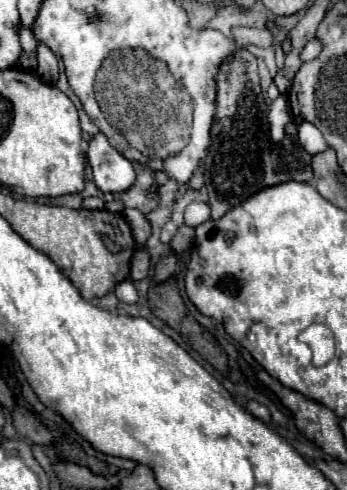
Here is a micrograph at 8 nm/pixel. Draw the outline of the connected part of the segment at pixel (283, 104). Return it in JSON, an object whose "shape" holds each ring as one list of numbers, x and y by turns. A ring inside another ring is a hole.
{"shape":[[280,95,278,99,274,99,270,111,268,111,268,125,270,125,270,141,272,145,280,145,284,139,284,125,292,119,290,107,288,107,288,99,286,95]]}

